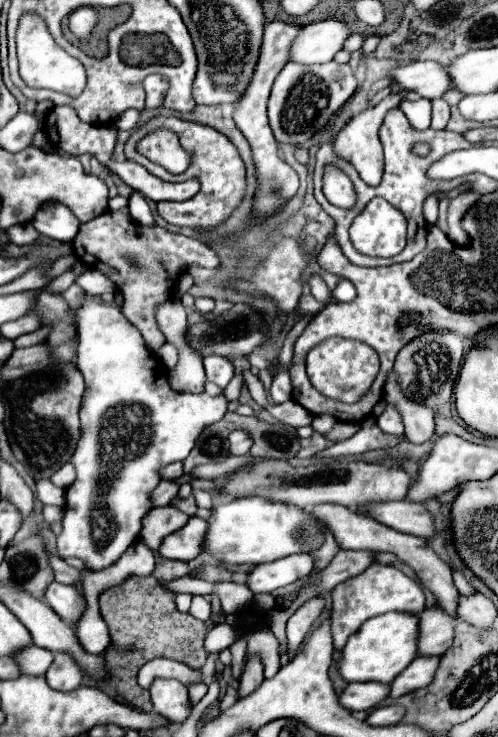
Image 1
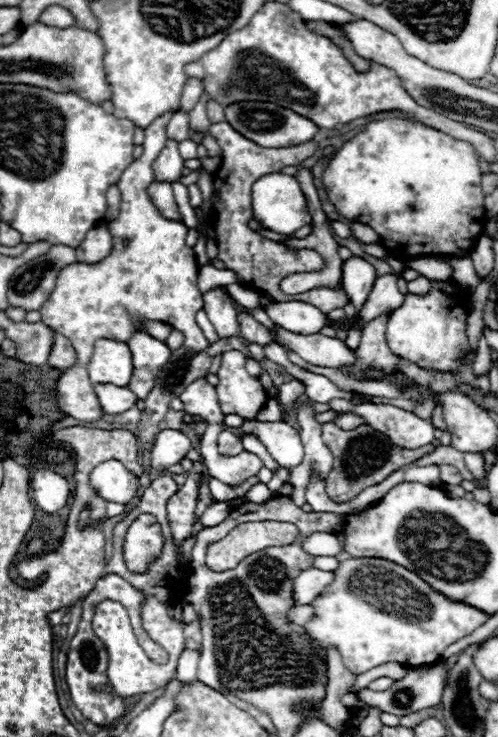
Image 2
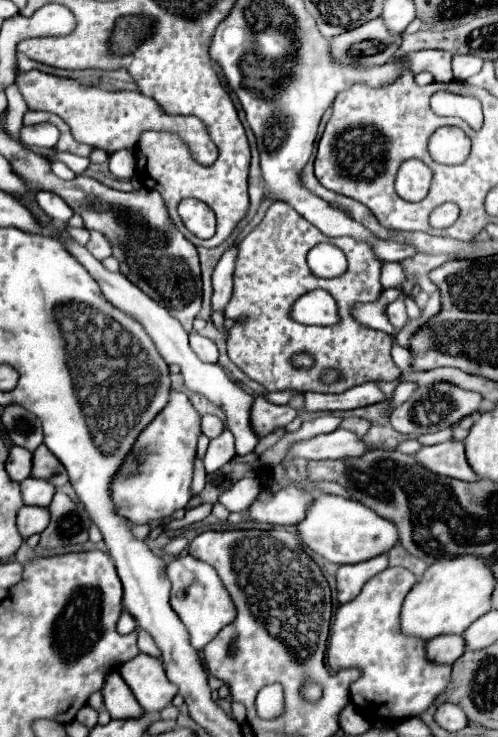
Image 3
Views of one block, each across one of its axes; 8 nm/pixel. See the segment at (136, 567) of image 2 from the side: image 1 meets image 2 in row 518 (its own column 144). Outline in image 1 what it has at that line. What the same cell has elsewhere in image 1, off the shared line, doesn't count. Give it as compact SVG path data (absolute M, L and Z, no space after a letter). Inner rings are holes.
M158 128L144 136L136 150L150 162L166 168L170 174L182 174L192 162L190 152L180 146L178 136L168 128Z

